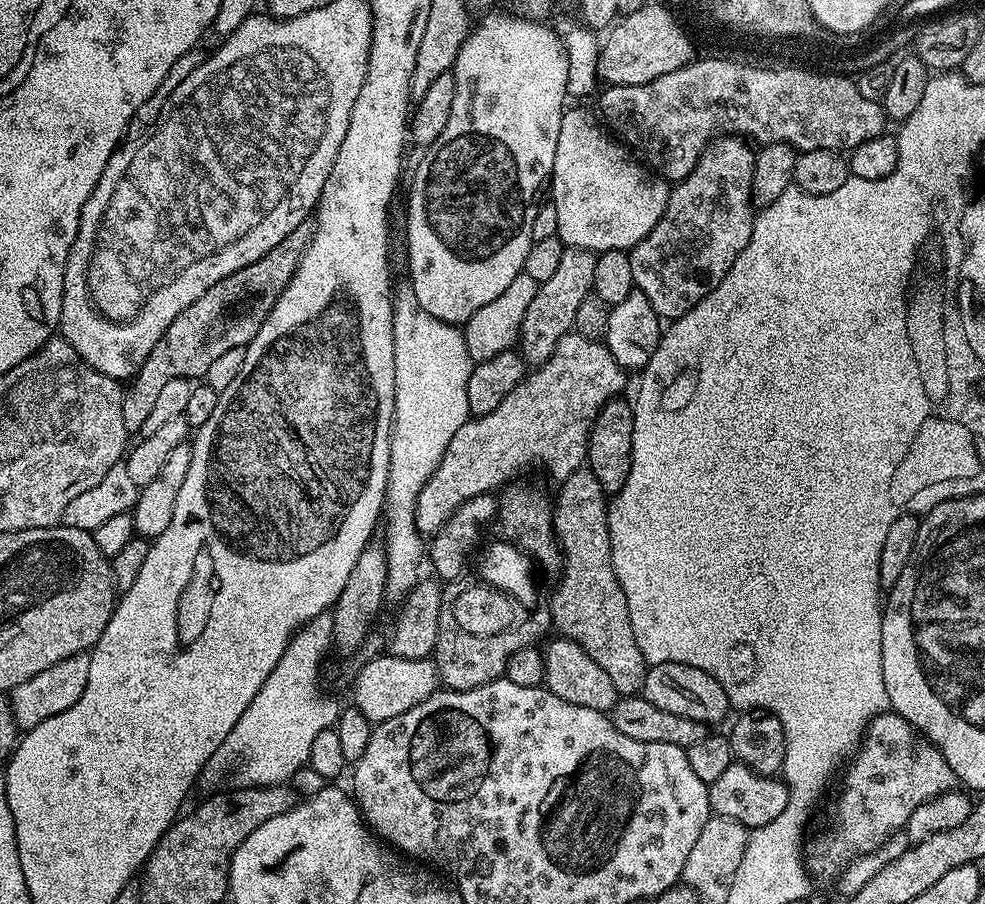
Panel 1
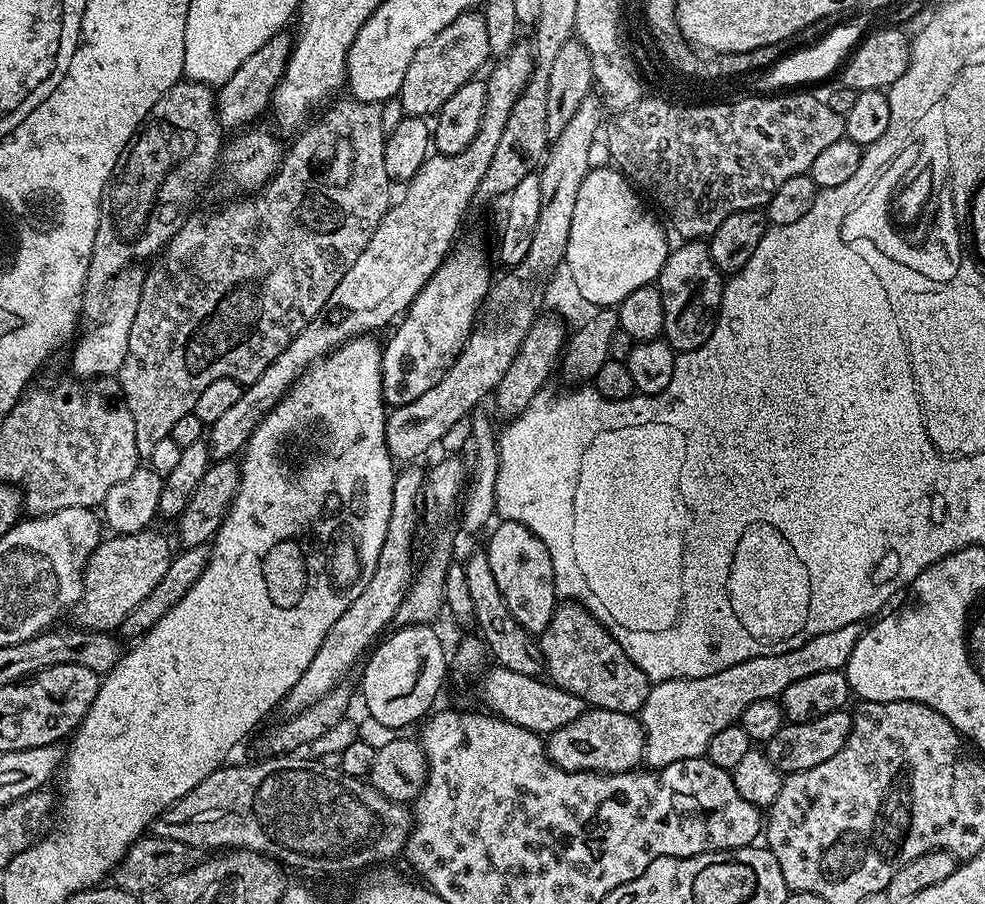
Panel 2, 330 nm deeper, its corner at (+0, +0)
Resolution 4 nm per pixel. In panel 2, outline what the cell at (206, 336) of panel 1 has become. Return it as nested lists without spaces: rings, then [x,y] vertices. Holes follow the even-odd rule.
[[[337,99],[336,108],[330,109],[325,114],[324,120],[318,121],[317,124],[309,123],[299,133],[301,136],[293,142],[292,149],[289,152],[287,149],[283,153],[280,166],[271,180],[255,194],[245,195],[248,196],[245,200],[232,200],[229,204],[222,205],[217,212],[208,212],[205,216],[189,215],[184,225],[174,234],[167,248],[159,253],[158,259],[151,265],[153,268],[142,278],[141,300],[138,302],[133,326],[130,327],[126,358],[118,373],[120,388],[124,391],[122,402],[130,410],[130,418],[134,418],[134,442],[138,442],[138,454],[141,458],[152,457],[155,444],[162,442],[162,438],[171,436],[174,425],[180,419],[186,418],[186,414],[195,412],[198,394],[202,394],[202,390],[206,390],[210,382],[218,378],[230,378],[238,381],[242,386],[253,384],[266,370],[266,366],[274,363],[278,354],[282,354],[282,350],[286,350],[293,338],[312,321],[314,314],[318,314],[318,310],[326,306],[326,298],[334,294],[334,286],[342,282],[342,274],[346,274],[346,270],[354,266],[358,254],[366,250],[366,242],[370,242],[370,234],[378,230],[382,218],[387,214],[394,200],[394,196],[388,193],[390,181],[386,174],[384,157],[386,135],[382,132],[382,108],[374,102],[347,99]]]

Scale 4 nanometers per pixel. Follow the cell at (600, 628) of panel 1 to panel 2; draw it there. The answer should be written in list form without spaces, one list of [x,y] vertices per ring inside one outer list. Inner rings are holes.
[[[564,602],[550,618],[550,626],[539,633],[540,653],[544,655],[546,676],[570,694],[578,694],[591,707],[639,713],[646,702],[650,681],[618,646],[616,639],[600,625],[580,602]]]

